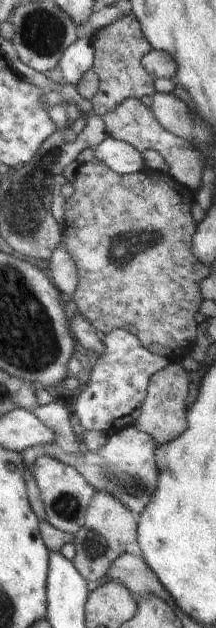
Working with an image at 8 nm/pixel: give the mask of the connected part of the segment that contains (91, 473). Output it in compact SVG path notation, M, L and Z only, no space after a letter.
M129 426L118 434L109 436L108 442L99 451L83 451L80 456L70 456L59 449L56 443L41 446L40 453L51 454L59 461L73 466L95 489L113 494L121 500L132 513L141 513L150 502L150 497L157 489L157 443L146 432L135 426Z

